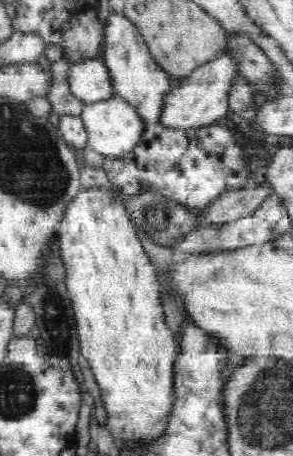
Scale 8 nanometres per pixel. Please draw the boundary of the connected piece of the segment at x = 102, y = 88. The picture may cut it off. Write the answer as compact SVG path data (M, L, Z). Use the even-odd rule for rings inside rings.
M103 58L75 62L65 75L70 91L84 103L110 99L114 93L114 78Z

